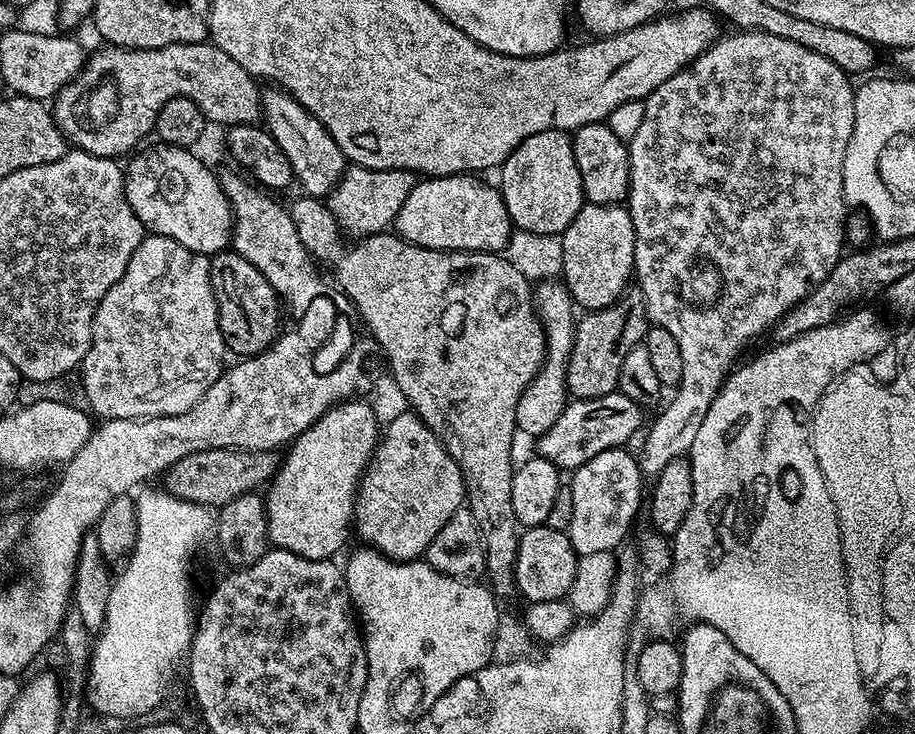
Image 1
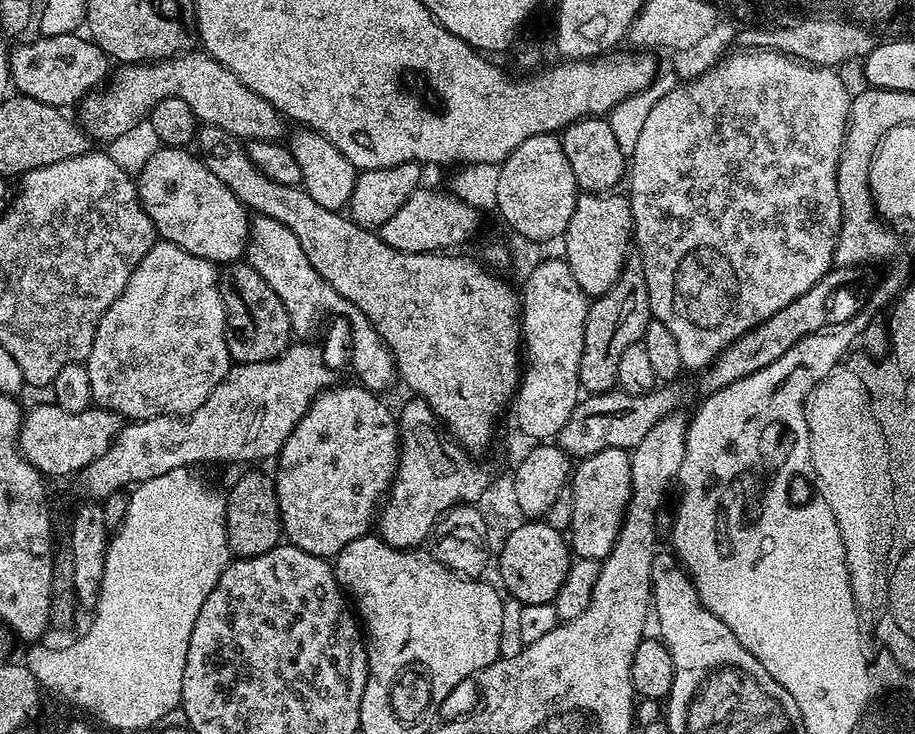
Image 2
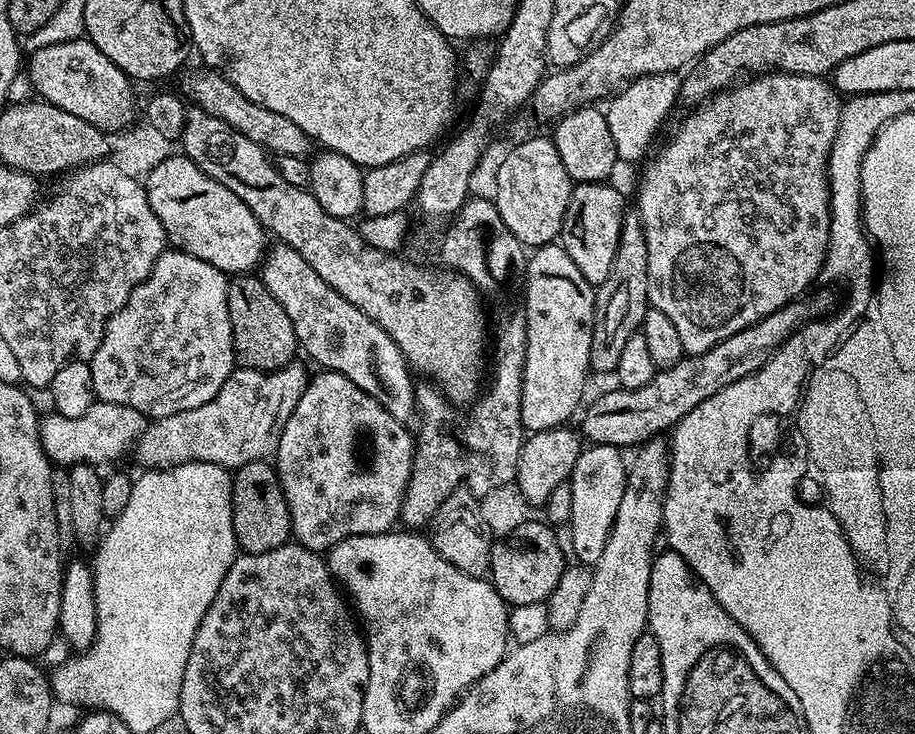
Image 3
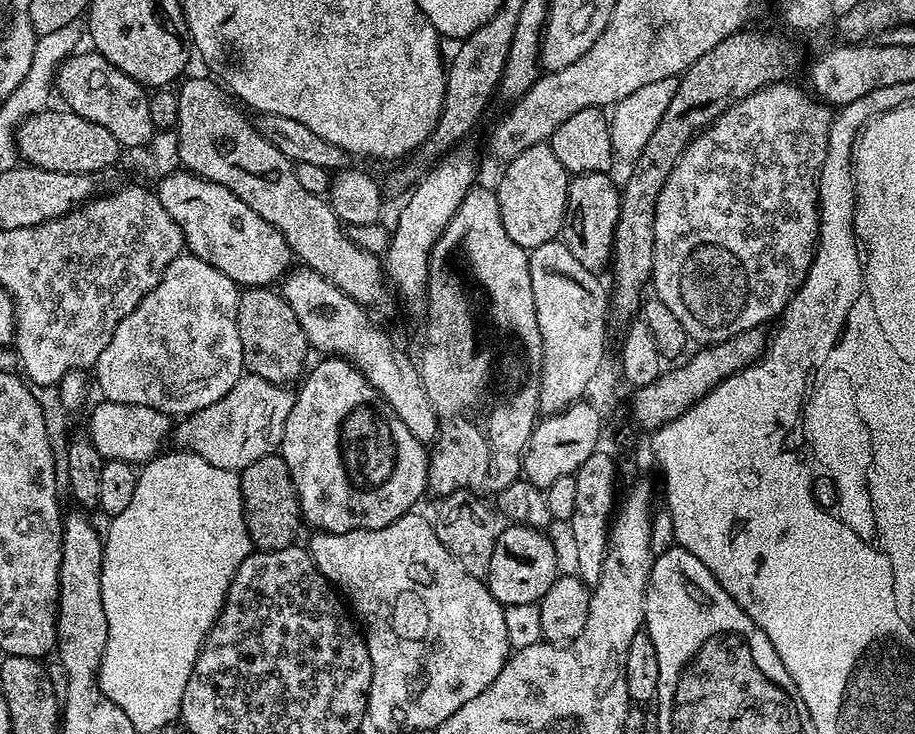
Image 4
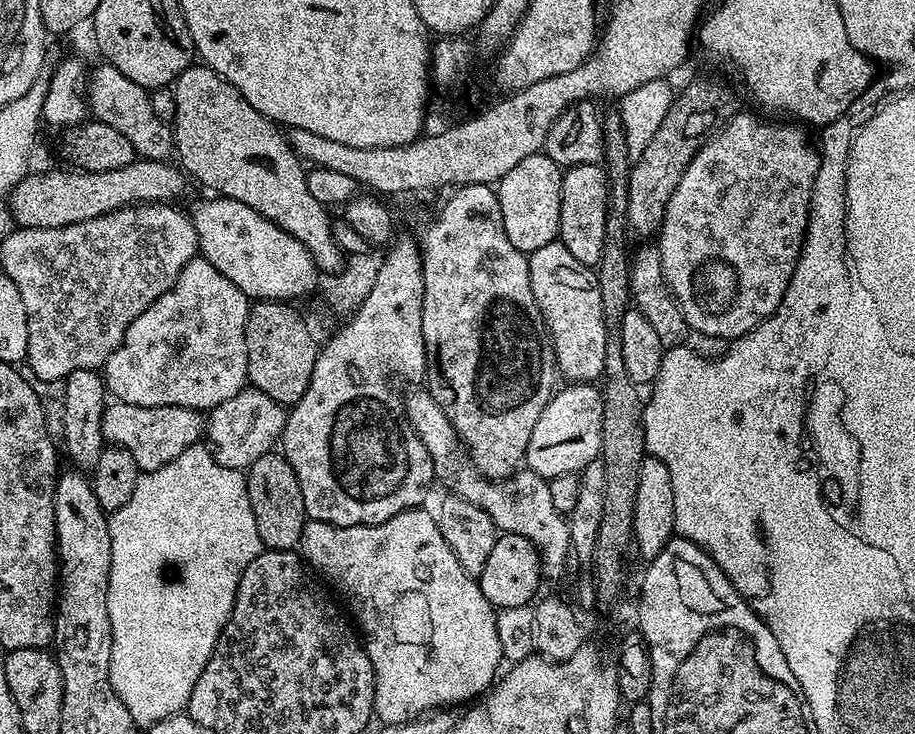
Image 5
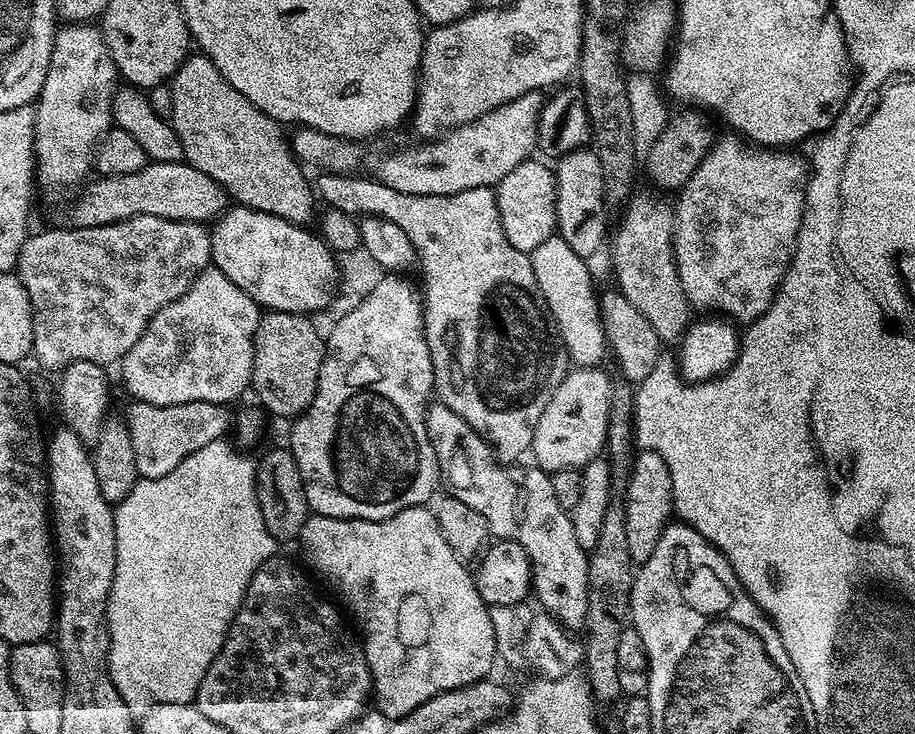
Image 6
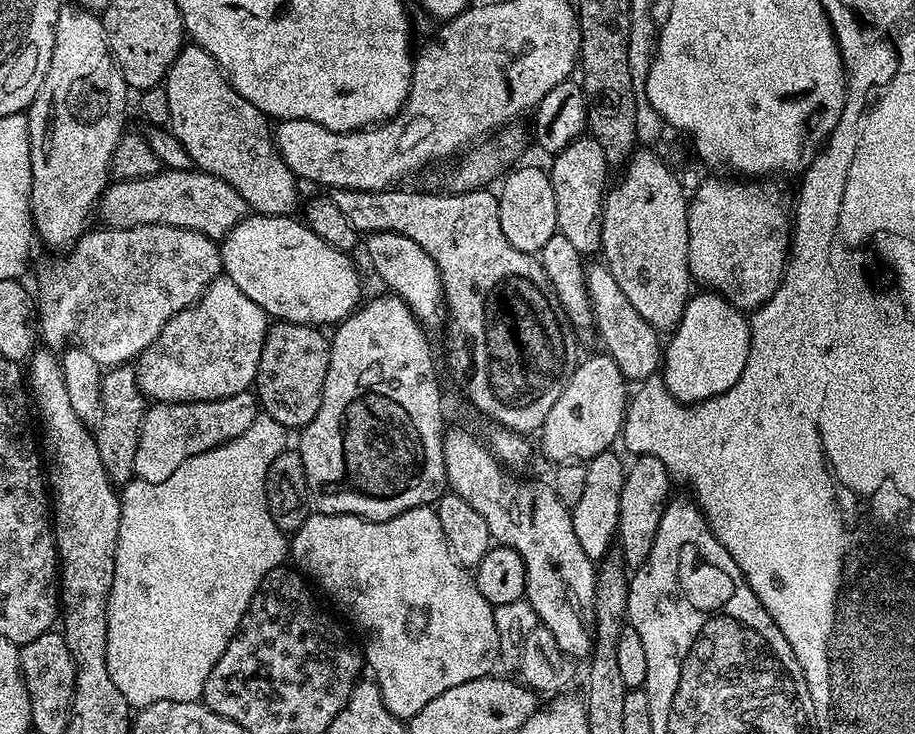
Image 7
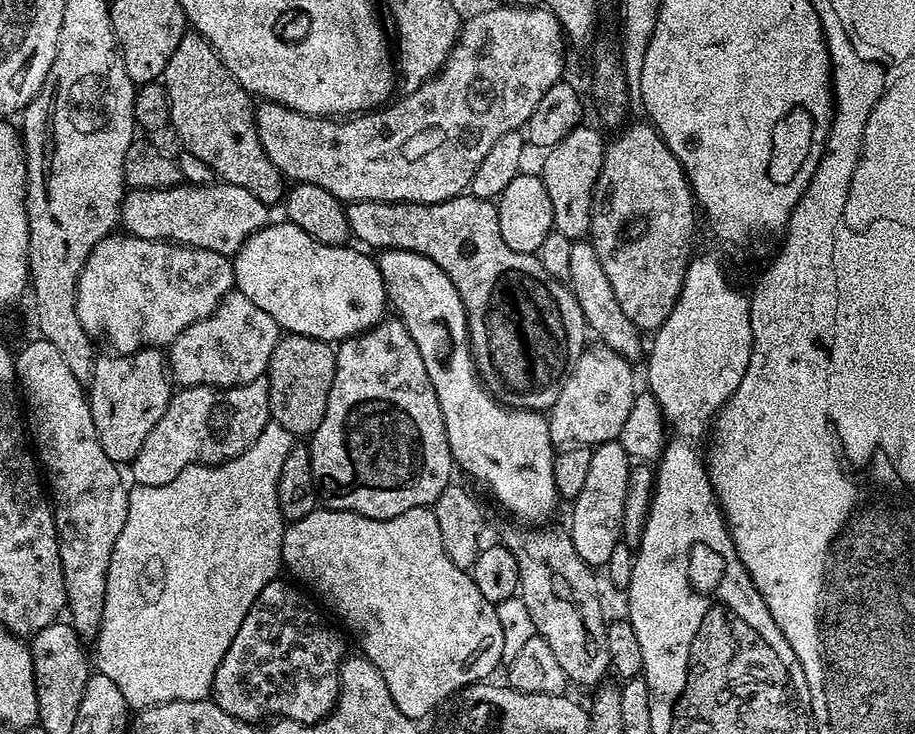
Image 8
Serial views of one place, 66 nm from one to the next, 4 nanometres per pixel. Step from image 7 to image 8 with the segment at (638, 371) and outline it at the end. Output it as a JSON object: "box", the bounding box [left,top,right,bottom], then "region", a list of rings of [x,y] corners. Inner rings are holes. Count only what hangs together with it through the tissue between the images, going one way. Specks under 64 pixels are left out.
{"box":[568,241,644,362],"region":[[[573,241],[570,250],[570,274],[568,285],[575,294],[576,301],[582,308],[585,325],[598,335],[597,339],[614,350],[622,354],[628,361],[634,362],[640,355],[643,355],[644,345],[642,346],[643,335],[630,318],[622,311],[614,290],[611,289],[610,278],[602,268],[602,262],[598,259],[598,254],[594,251],[591,241]]]}

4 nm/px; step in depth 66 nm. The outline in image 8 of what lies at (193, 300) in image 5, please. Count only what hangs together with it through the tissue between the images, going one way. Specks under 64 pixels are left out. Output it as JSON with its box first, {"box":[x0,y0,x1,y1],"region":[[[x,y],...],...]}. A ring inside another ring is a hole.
{"box":[166,290,282,388],"region":[[[233,290],[225,296],[214,314],[186,326],[186,330],[176,336],[166,352],[171,379],[185,388],[233,388],[239,384],[249,384],[267,373],[270,354],[274,354],[274,346],[281,335],[282,329],[274,322],[274,318],[270,318],[270,314],[266,314],[266,310],[258,310],[250,298]]]}

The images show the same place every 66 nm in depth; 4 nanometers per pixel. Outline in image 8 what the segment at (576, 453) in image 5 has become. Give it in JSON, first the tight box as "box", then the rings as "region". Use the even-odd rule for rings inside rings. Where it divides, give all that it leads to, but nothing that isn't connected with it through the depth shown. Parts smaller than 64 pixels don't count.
{"box":[547,342,638,446],"region":[[[601,342],[585,347],[576,357],[571,372],[564,377],[564,385],[558,398],[547,413],[550,426],[550,438],[556,446],[595,446],[619,437],[622,426],[626,426],[626,417],[630,414],[630,406],[638,394],[636,380],[632,377],[633,365],[622,354],[616,353],[610,346]]]}

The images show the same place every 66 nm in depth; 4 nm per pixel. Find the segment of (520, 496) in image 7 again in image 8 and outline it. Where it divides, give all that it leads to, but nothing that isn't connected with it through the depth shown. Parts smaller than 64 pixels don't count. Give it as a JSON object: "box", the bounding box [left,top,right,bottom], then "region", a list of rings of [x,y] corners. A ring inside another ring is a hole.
{"box":[499,526,610,689],"region":[[[549,526],[512,527],[516,528],[502,529],[499,539],[518,562],[518,595],[526,602],[530,618],[534,618],[537,636],[546,638],[546,646],[554,650],[554,658],[558,658],[573,685],[595,689],[610,672],[610,650],[606,650],[608,629],[598,606],[596,572],[578,558],[567,531],[559,532]]]}

